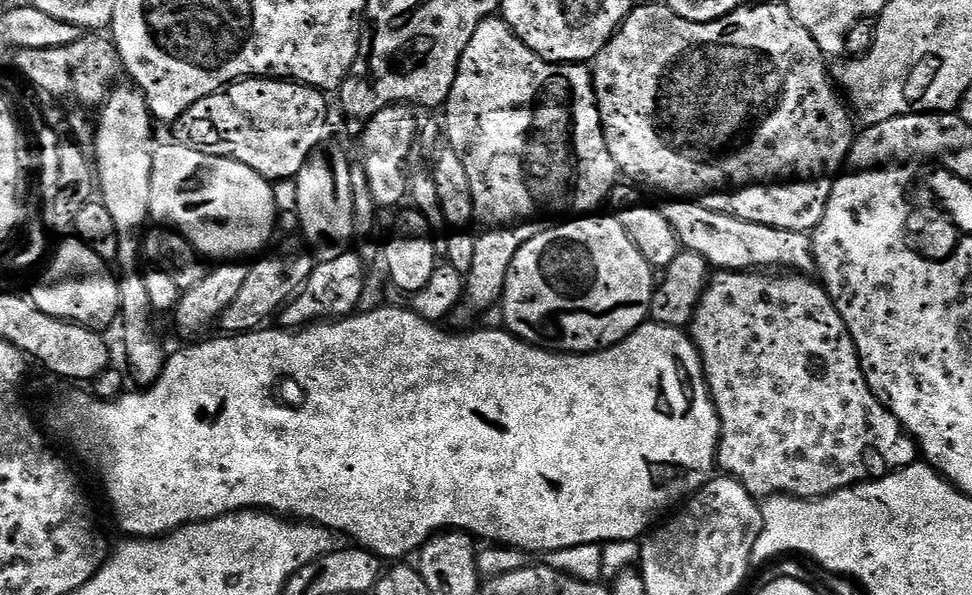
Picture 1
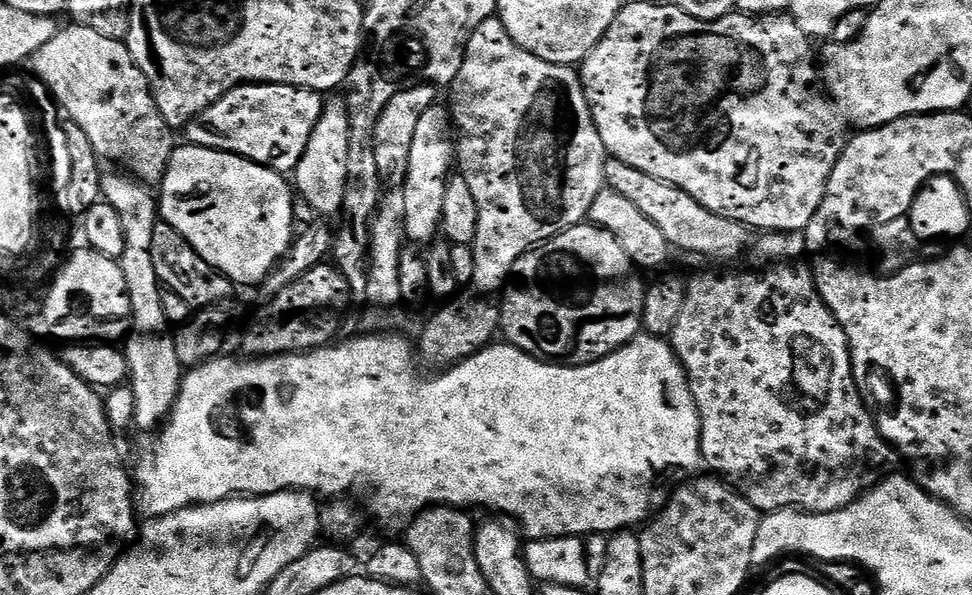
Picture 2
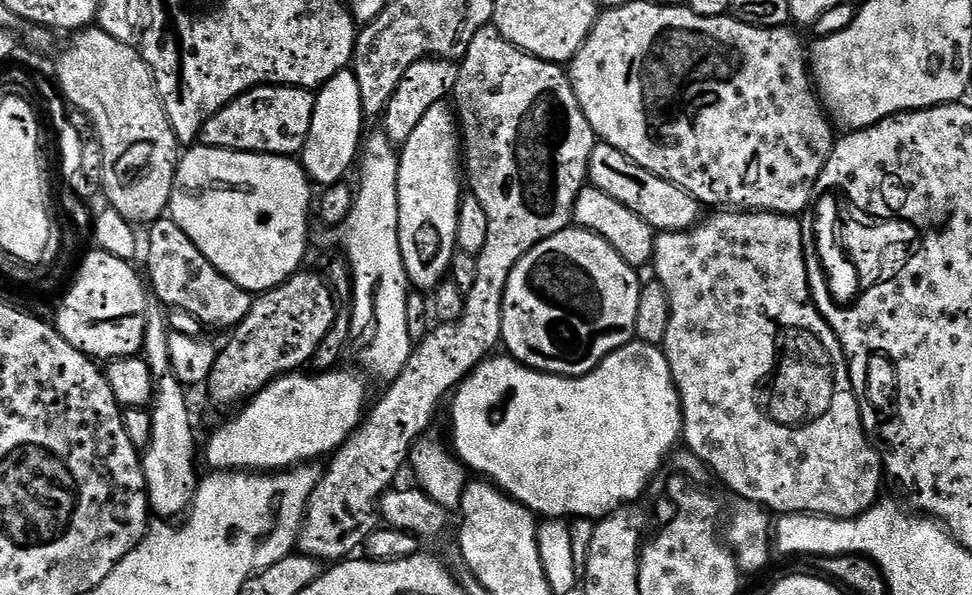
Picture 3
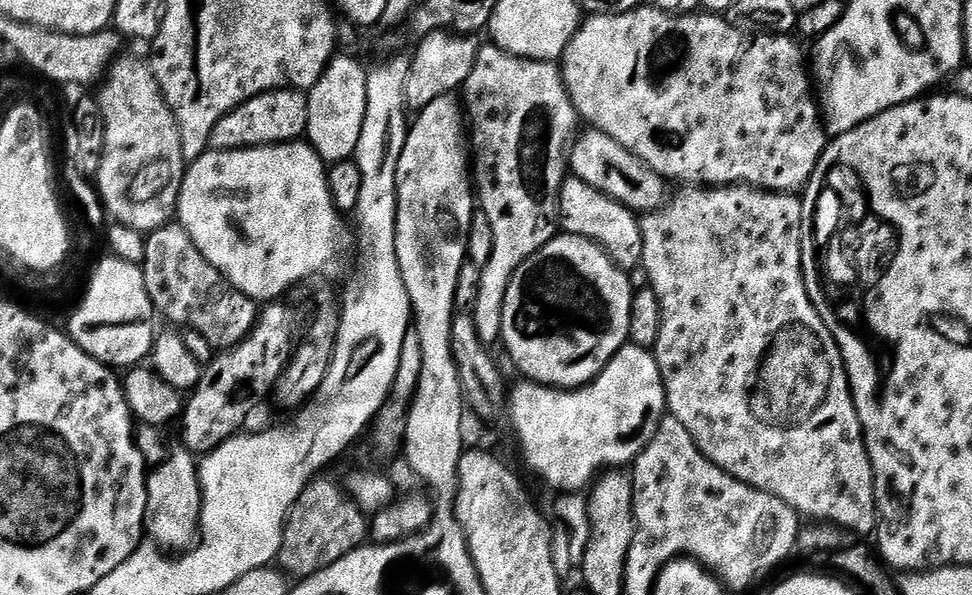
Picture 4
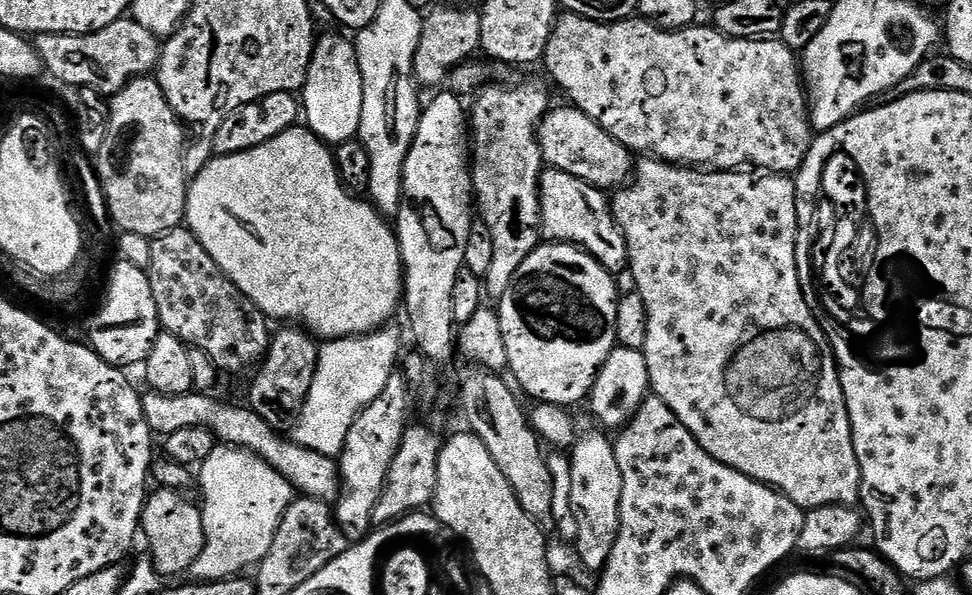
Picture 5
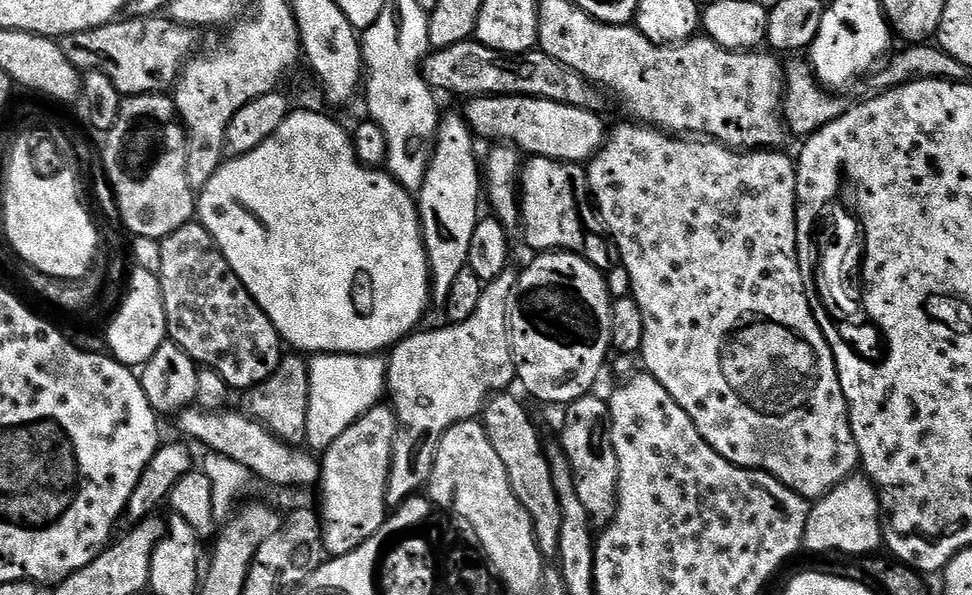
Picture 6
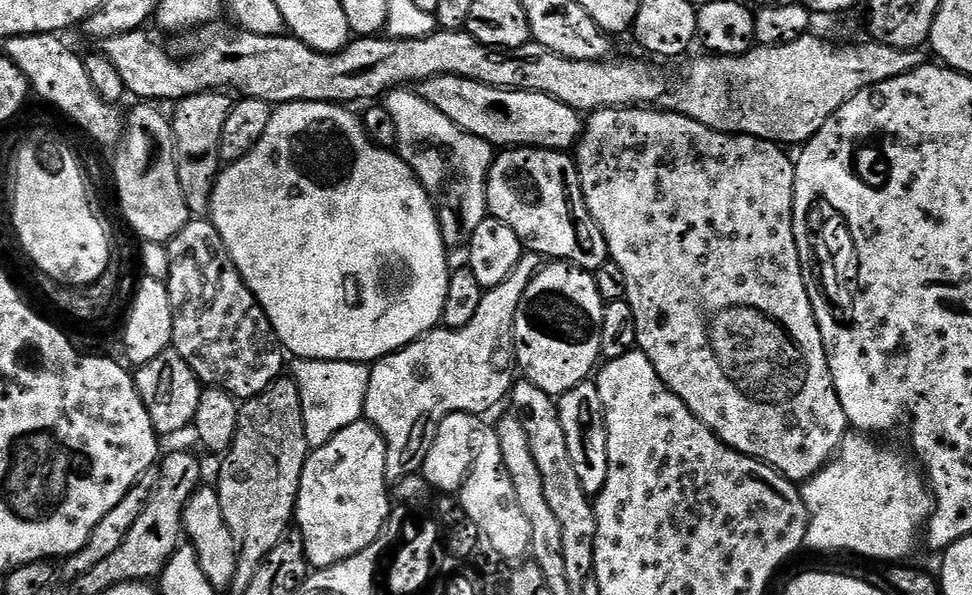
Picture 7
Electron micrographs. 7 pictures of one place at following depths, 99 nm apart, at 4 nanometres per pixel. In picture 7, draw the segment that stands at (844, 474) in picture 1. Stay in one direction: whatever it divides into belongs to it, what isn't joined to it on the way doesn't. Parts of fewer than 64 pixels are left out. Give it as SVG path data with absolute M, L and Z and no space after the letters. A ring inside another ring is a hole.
M633 106L630 108L599 108L597 112L591 113L584 120L584 130L581 132L579 141L574 148L574 159L576 169L580 175L580 185L582 186L582 194L584 195L586 206L590 210L594 222L600 227L602 234L606 238L610 260L616 263L619 269L622 270L622 273L625 274L625 297L629 306L634 310L634 322L638 322L636 348L644 352L646 358L650 358L654 370L658 370L658 378L662 378L664 385L674 394L678 394L678 398L682 398L682 402L686 402L689 410L726 446L738 450L743 456L761 460L763 464L768 464L776 472L782 473L786 479L793 482L806 482L811 476L818 474L824 469L825 464L836 455L844 437L849 435L850 425L846 414L842 410L842 402L838 402L836 388L832 384L828 355L822 342L820 327L814 318L810 294L806 290L806 282L802 274L802 266L800 265L798 242L794 234L794 178L796 177L796 166L793 157L791 155L788 157L778 145L771 144L770 141L763 140L760 136L731 136L728 130L707 128L702 122L698 122L689 116L684 116L681 112L657 110L652 106Z

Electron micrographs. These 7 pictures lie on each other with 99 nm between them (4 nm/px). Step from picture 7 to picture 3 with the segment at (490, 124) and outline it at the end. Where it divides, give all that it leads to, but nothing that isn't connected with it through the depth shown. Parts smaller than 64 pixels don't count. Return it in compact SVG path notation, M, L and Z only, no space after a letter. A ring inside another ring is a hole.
M597 142L594 146L590 154L588 179L591 187L610 194L610 198L622 202L626 210L634 210L634 214L638 214L638 218L645 220L657 233L687 232L689 228L696 227L701 219L700 201L695 200L674 182L658 178L658 174L638 166L638 162L634 162L626 154L622 154L622 150L609 144Z

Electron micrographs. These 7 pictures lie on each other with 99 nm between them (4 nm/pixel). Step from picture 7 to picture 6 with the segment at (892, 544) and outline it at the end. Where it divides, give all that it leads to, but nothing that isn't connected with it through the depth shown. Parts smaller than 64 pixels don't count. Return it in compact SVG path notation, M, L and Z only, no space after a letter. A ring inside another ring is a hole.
M853 474L811 505L806 530L805 549L812 552L849 552L852 556L867 557L882 544L882 513L875 484L864 474Z

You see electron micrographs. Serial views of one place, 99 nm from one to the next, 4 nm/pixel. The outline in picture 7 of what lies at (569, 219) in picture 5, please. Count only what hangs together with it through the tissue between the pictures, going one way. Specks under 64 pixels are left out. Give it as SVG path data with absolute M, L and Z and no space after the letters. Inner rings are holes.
M505 148L499 155L496 161L488 164L484 199L490 215L506 222L506 226L510 226L514 234L518 234L529 253L552 262L574 264L593 274L610 260L606 238L584 201L575 159L567 151L554 152L550 148Z

